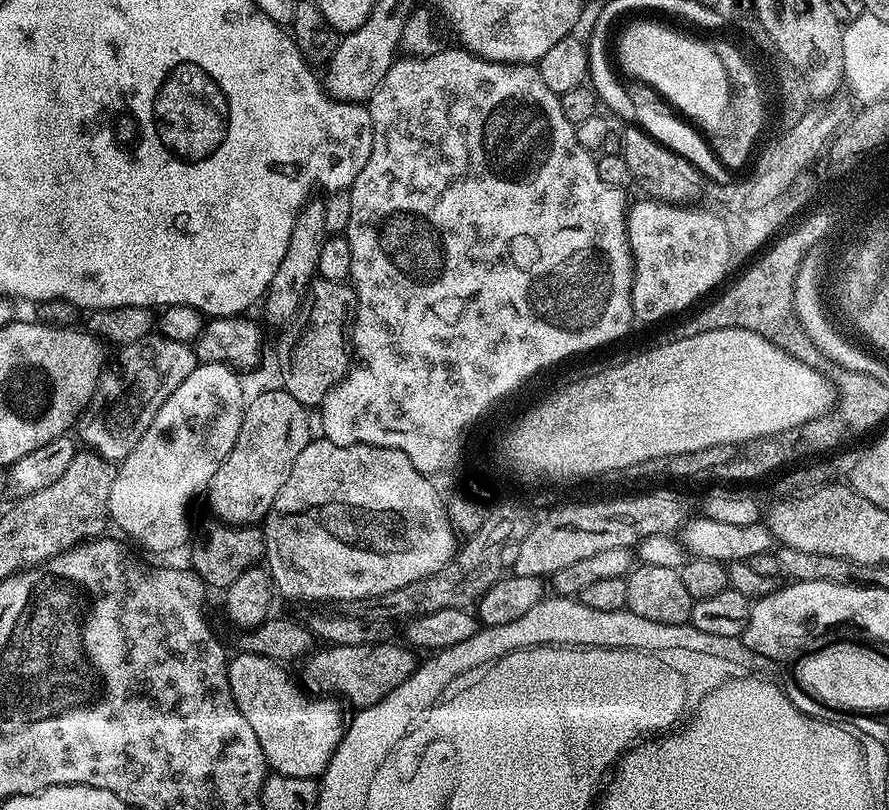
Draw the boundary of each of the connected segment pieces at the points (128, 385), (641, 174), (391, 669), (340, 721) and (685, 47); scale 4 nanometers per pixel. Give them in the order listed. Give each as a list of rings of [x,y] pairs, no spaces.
[[[159,334],[123,345],[119,352],[116,369],[112,372],[117,392],[101,387],[78,417],[79,443],[103,460],[113,462],[124,460],[130,450],[138,446],[142,434],[150,430],[150,422],[154,422],[154,414],[158,414],[162,402],[166,402],[166,398],[170,398],[186,378],[190,378],[198,363],[196,353],[189,345],[167,340]]]
[[[632,122],[625,123],[624,129],[618,132],[620,138],[620,151],[618,153],[626,166],[630,166],[630,174],[635,187],[640,187],[641,193],[647,194],[653,200],[666,200],[669,203],[696,202],[700,191],[706,188],[699,170],[686,158],[682,158],[677,152],[672,152],[664,144],[659,144],[655,138],[643,127],[635,128],[637,125]]]
[[[373,642],[362,646],[334,644],[321,647],[321,652],[313,651],[306,660],[309,682],[317,684],[324,691],[321,693],[329,697],[339,698],[341,701],[349,700],[354,706],[353,709],[374,706],[374,702],[386,698],[386,694],[390,694],[394,686],[406,682],[406,678],[410,678],[418,663],[417,653],[411,647],[403,646],[401,643],[380,643]]]
[[[237,651],[235,655],[228,661],[232,697],[238,710],[242,710],[242,718],[254,726],[269,769],[277,776],[290,778],[316,780],[323,776],[338,742],[344,737],[346,720],[340,717],[341,705],[332,698],[307,700],[288,677],[283,663],[249,652]]]
[[[664,24],[630,25],[620,36],[620,64],[621,69],[624,67],[630,75],[661,92],[677,108],[673,108],[677,113],[683,114],[701,129],[717,124],[724,112],[726,99],[731,98],[720,52]]]

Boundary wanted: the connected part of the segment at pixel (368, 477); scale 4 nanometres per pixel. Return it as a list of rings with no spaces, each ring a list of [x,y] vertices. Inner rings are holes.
[[[323,438],[309,440],[306,450],[302,450],[302,454],[294,458],[294,466],[290,466],[290,478],[286,478],[286,486],[282,486],[278,498],[272,503],[272,509],[262,521],[266,567],[272,576],[275,591],[292,600],[368,600],[371,596],[372,599],[379,598],[390,590],[410,586],[410,582],[418,582],[418,578],[426,578],[442,570],[442,566],[446,566],[446,562],[450,562],[456,554],[458,533],[452,526],[452,519],[448,517],[445,497],[440,497],[439,490],[432,483],[429,477],[416,469],[410,458],[406,458],[406,454],[402,454],[402,450],[369,444],[338,446]]]

